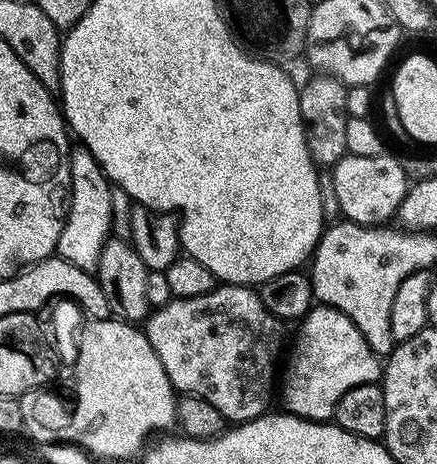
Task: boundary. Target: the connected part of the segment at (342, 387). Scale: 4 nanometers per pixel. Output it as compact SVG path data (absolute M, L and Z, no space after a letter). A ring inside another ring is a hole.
M314 304L313 308L301 318L301 330L297 333L297 342L293 345L293 354L289 357L289 366L285 369L285 378L280 378L279 393L284 412L295 417L303 417L306 421L328 422L337 412L337 405L351 391L360 385L371 385L380 382L383 376L382 358L363 339L363 335L343 311L333 309L329 305Z

